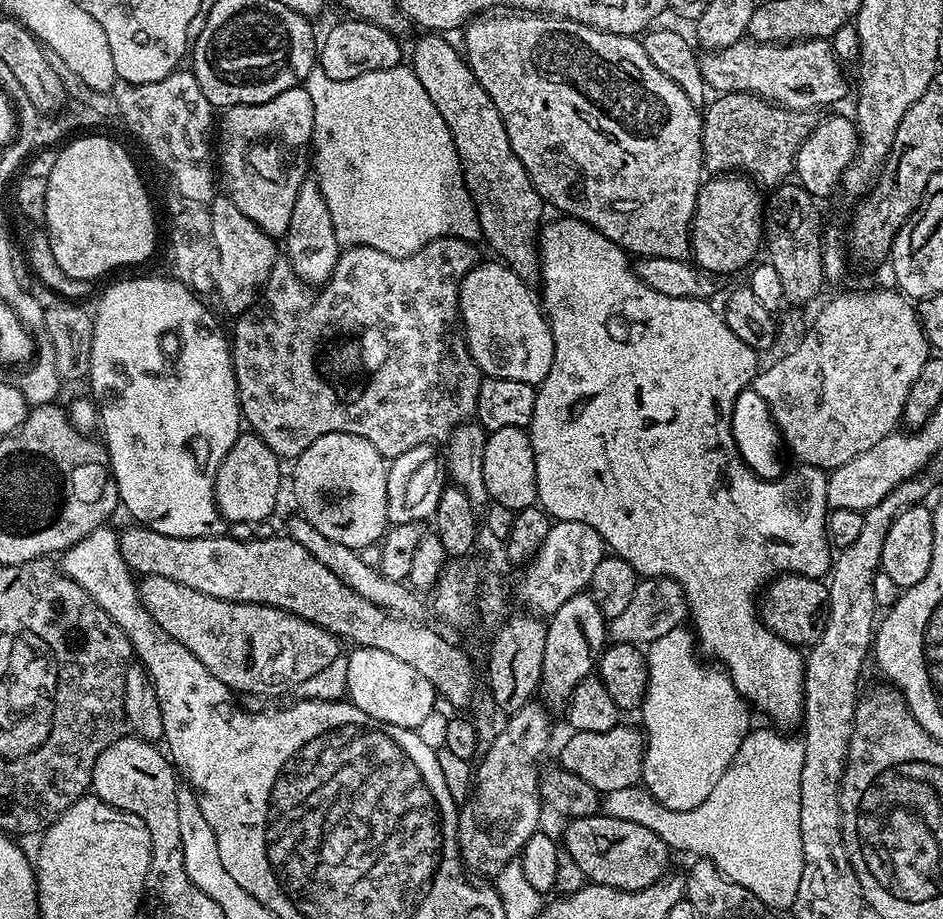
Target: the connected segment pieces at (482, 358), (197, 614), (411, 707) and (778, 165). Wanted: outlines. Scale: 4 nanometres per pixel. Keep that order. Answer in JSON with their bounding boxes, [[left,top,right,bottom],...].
[[458,262,552,382],[137,575,342,698],[347,646,438,730],[702,92,817,185]]

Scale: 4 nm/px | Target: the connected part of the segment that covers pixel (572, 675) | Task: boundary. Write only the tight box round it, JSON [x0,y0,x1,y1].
[539,591,606,705]

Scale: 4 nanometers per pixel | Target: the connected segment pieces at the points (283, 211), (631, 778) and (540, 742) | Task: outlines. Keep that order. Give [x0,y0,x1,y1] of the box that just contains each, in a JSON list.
[[218,87,314,238],[558,726,644,794],[456,702,548,878]]

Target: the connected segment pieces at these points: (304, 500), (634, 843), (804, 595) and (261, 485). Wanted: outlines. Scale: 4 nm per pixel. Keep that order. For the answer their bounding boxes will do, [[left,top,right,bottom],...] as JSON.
[[292,432,388,548],[563,814,670,892],[758,575,828,644],[216,430,282,526]]

